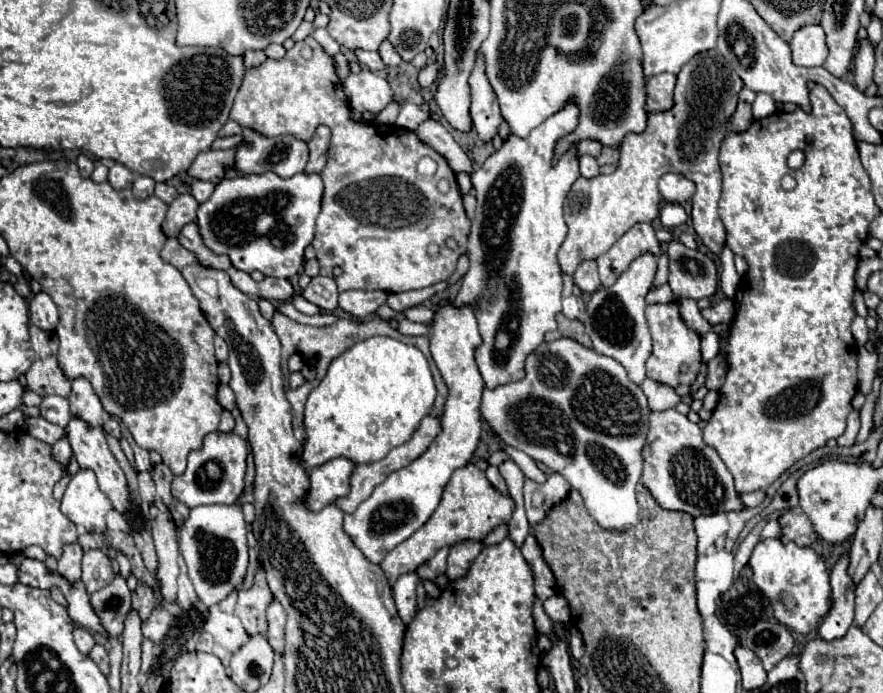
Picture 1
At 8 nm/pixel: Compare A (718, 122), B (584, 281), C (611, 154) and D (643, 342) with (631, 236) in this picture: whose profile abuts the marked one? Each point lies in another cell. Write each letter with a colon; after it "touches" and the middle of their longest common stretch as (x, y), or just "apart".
A: touches (622, 235)
B: touches (598, 271)
C: apart
D: touches (629, 264)

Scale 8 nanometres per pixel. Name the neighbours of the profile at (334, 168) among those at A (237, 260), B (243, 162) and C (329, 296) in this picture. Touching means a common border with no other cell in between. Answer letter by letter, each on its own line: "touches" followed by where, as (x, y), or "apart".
A: touches (320, 207)
B: touches (276, 135)
C: touches (333, 279)

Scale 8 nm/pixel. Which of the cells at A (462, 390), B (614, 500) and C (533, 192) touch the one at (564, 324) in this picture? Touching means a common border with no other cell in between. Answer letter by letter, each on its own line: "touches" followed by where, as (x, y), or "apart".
A: apart
B: touches (574, 339)
C: touches (556, 322)

